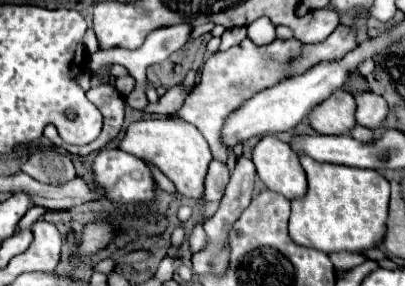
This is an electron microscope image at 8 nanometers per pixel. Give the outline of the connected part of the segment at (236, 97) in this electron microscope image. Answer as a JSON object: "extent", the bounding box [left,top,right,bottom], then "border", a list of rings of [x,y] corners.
{"extent":[176,38,306,160],"border":[[[244,38],[240,44],[228,48],[226,52],[212,54],[202,68],[200,84],[192,88],[192,92],[184,100],[184,106],[176,114],[200,128],[212,148],[214,158],[226,160],[228,148],[222,144],[222,128],[226,118],[260,90],[272,88],[278,82],[286,80],[292,70],[292,62],[302,56],[304,46],[306,44],[298,38],[274,38],[270,44],[264,46],[258,46],[250,38]]]}

